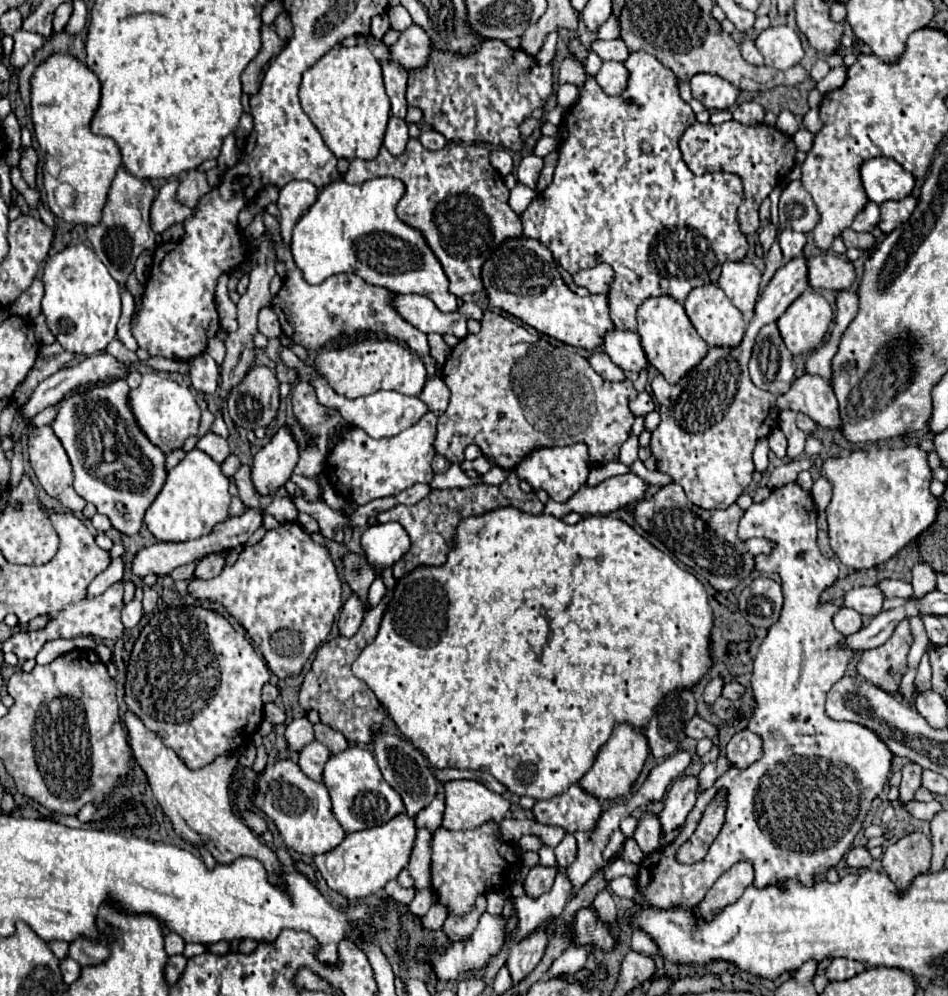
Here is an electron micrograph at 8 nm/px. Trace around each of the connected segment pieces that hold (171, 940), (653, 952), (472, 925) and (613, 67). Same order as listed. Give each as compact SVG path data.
M168 933L168 935L166 935L166 951L168 951L170 955L182 953L184 945L186 945L186 943L182 941L182 937L178 937L178 933Z
M634 929L634 933L632 933L632 941L630 941L630 947L632 947L634 951L642 953L642 955L652 957L652 959L656 961L656 965L658 965L656 979L660 979L660 977L666 975L664 965L662 965L662 961L660 961L660 957L658 957L658 947L654 945L654 941L650 941L650 937L646 937L646 933L642 933L642 929Z
M484 895L478 896L476 899L476 907L464 915L464 917L454 917L450 915L446 921L444 921L444 933L450 937L470 937L470 933L476 929L478 925L478 917L486 911L486 898Z
M606 61L602 63L596 81L606 95L620 95L628 83L628 69L622 63Z

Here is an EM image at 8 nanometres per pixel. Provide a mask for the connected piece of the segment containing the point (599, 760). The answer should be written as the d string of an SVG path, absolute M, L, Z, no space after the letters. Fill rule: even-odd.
M618 725L608 739L608 743L600 749L592 769L580 779L580 787L586 789L586 793L602 799L602 801L612 801L616 797L628 795L634 781L638 779L644 763L648 759L648 741L642 733L636 733L630 725Z

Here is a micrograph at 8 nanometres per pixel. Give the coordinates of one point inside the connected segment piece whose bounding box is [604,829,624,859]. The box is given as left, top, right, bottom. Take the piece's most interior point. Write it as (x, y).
(617, 841)

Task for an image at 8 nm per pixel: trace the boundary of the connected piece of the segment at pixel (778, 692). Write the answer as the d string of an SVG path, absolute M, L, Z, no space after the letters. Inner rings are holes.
M796 483L774 489L766 501L754 503L744 513L744 517L740 519L738 537L764 537L774 543L774 549L768 555L756 557L756 569L762 573L776 571L782 579L784 589L782 615L778 623L770 627L768 637L764 639L754 659L752 671L752 693L756 699L756 711L750 717L748 729L764 739L764 755L760 761L746 769L730 767L714 783L712 789L700 793L682 833L670 845L658 849L640 863L638 889L648 903L658 907L696 907L706 895L706 891L714 885L714 881L738 861L752 863L754 883L762 883L762 887L774 885L782 879L796 879L802 885L814 885L816 877L824 875L830 867L836 867L838 861L850 851L852 841L862 829L862 821L872 801L878 793L882 793L884 783L888 781L894 759L890 747L872 729L850 721L834 721L824 713L824 699L828 689L844 675L848 661L856 655L856 651L842 649L846 637L838 633L832 623L838 607L832 603L818 603L820 593L838 579L839 567L835 559L824 557L816 545L816 507L812 497ZM720 789L726 791L726 817L720 835L710 845L708 855L702 861L696 861L692 865L678 863L676 853L680 845L690 839L704 809Z

